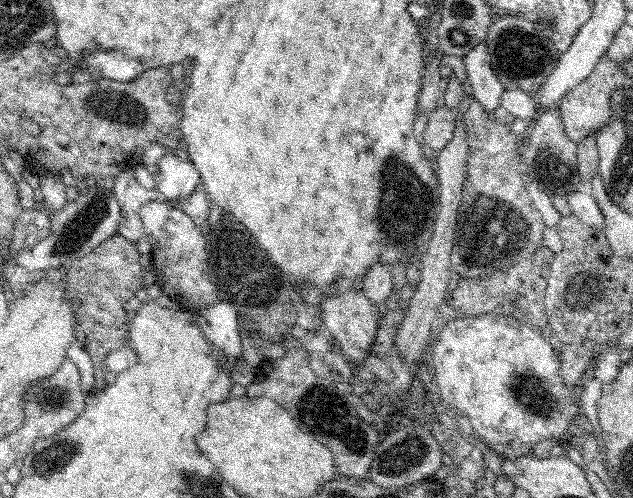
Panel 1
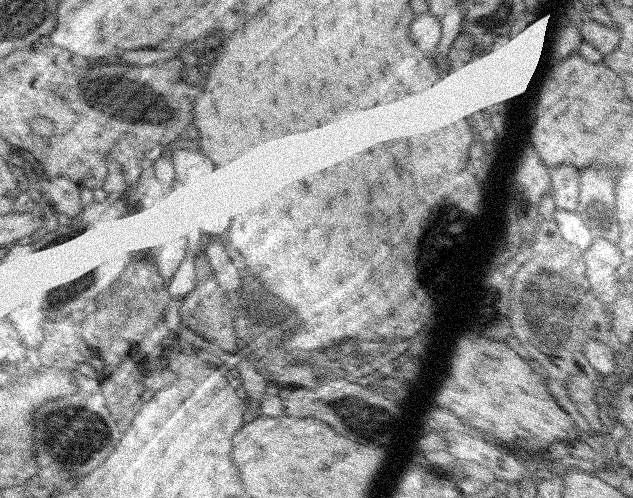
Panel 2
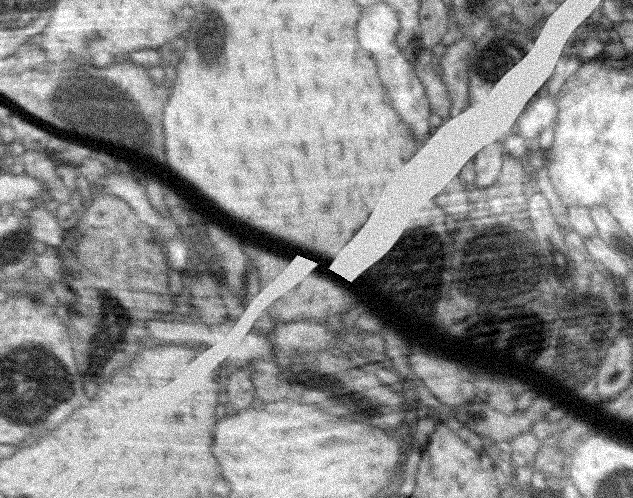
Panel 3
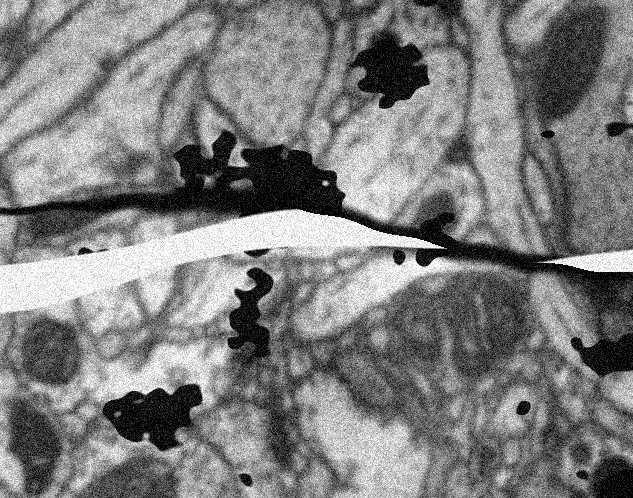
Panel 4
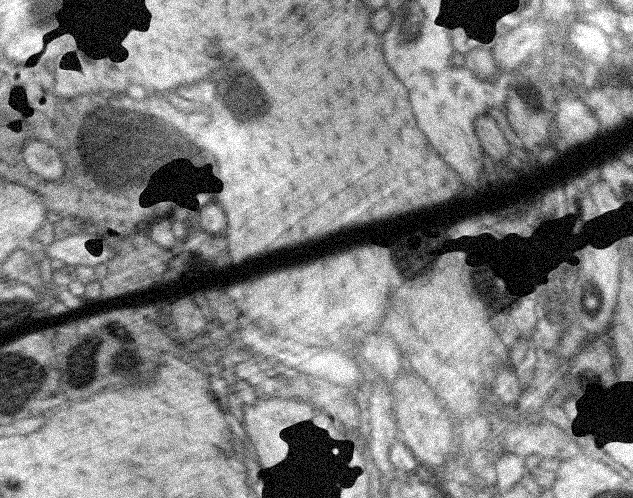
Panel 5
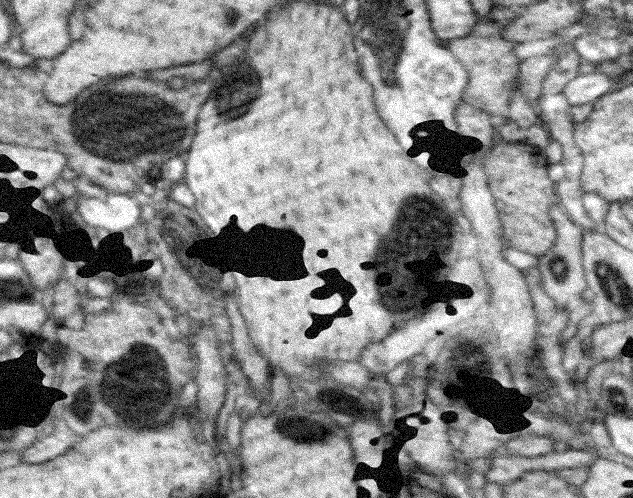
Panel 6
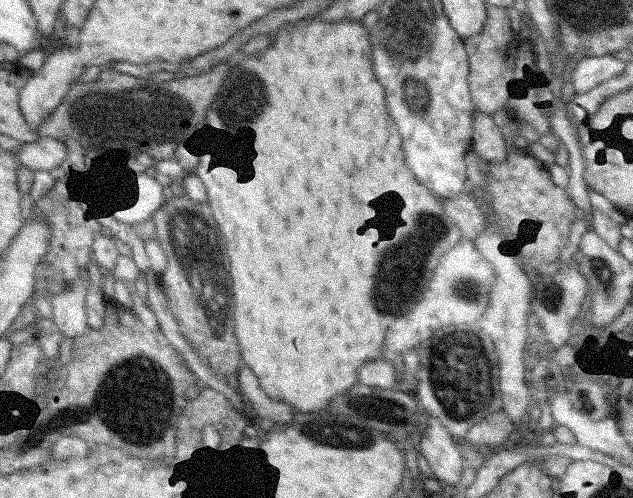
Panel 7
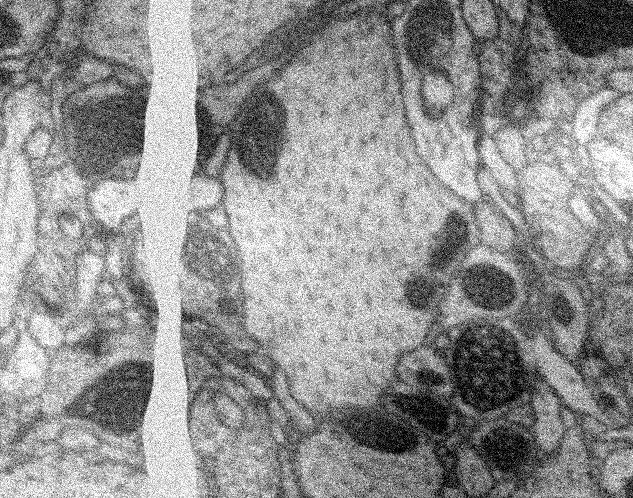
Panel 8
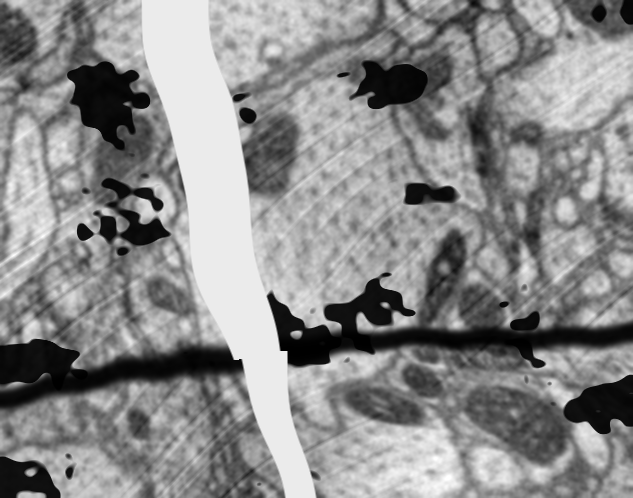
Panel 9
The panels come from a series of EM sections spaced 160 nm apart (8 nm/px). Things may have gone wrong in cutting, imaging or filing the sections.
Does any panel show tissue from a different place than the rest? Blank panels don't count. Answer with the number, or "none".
4

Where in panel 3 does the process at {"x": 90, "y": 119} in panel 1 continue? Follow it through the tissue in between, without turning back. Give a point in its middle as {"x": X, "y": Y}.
{"x": 83, "y": 124}

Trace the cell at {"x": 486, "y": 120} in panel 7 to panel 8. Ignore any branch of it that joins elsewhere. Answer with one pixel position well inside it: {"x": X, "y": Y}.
{"x": 509, "y": 141}

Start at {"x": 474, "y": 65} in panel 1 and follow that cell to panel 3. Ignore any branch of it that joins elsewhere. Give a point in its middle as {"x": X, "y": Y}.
{"x": 489, "y": 161}

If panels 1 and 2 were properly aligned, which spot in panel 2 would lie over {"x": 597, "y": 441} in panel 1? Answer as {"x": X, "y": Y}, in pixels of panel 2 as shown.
{"x": 618, "y": 456}

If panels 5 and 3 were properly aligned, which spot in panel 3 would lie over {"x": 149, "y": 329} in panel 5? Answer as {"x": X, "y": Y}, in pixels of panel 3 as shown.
{"x": 164, "y": 324}

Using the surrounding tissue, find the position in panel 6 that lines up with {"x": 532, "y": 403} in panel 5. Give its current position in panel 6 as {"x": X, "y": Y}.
{"x": 556, "y": 409}

